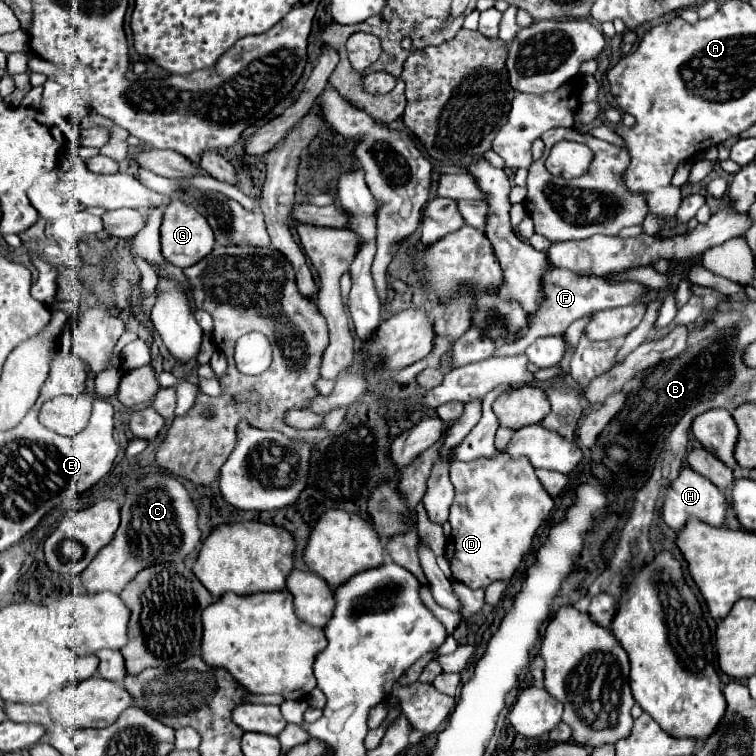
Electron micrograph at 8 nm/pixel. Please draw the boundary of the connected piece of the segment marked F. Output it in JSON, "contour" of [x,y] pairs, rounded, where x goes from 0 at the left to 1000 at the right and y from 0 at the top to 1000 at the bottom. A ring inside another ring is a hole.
{"contour":[[[731,352],[721,354],[721,362],[716,365],[716,381],[718,381],[718,397],[710,405],[710,415],[705,418],[702,434],[681,452],[681,458],[679,458],[679,452],[660,455],[655,460],[655,471],[689,468],[710,447],[716,447],[716,444],[745,444],[750,431],[755,426],[761,426],[763,421],[769,421],[779,413],[790,413],[790,410],[843,402],[848,397],[851,386],[853,386],[853,378],[845,376],[845,373],[811,376],[811,373],[803,373],[798,368],[790,368],[790,365],[779,368],[779,365],[769,365],[769,362],[747,357],[747,354],[731,354]]]}

